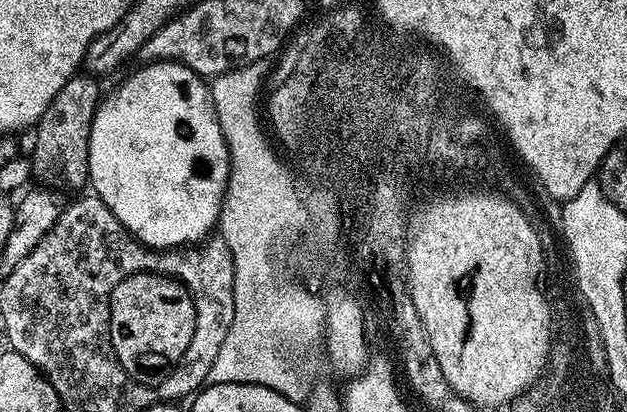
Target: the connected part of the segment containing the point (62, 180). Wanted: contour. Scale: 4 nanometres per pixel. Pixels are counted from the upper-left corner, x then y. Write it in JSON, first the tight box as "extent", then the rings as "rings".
{"extent":[30,74,102,190],"rings":[[[77,74],[69,78],[66,86],[52,99],[40,123],[35,125],[36,145],[30,151],[32,175],[49,190],[80,188],[89,183],[88,139],[96,110],[100,107],[102,91],[95,75]]]}

